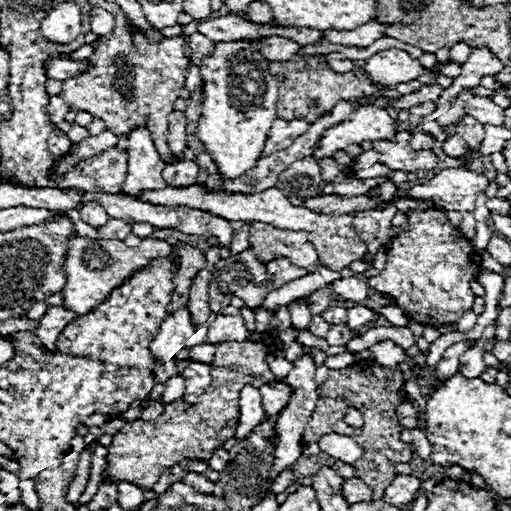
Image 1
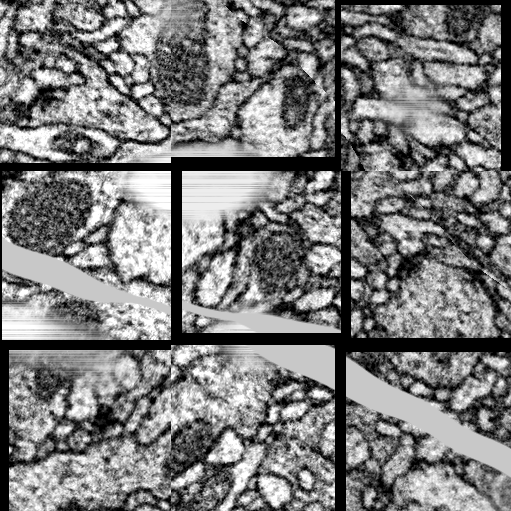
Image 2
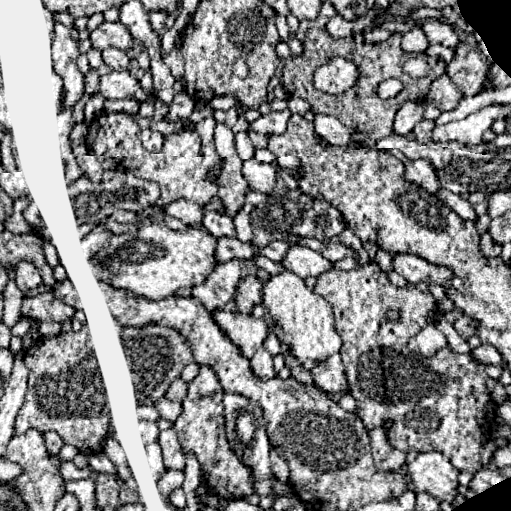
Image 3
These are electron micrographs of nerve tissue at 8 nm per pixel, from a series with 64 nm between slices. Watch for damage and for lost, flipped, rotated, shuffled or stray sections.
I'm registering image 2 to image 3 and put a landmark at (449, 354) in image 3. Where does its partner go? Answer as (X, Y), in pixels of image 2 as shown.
(62, 413)

